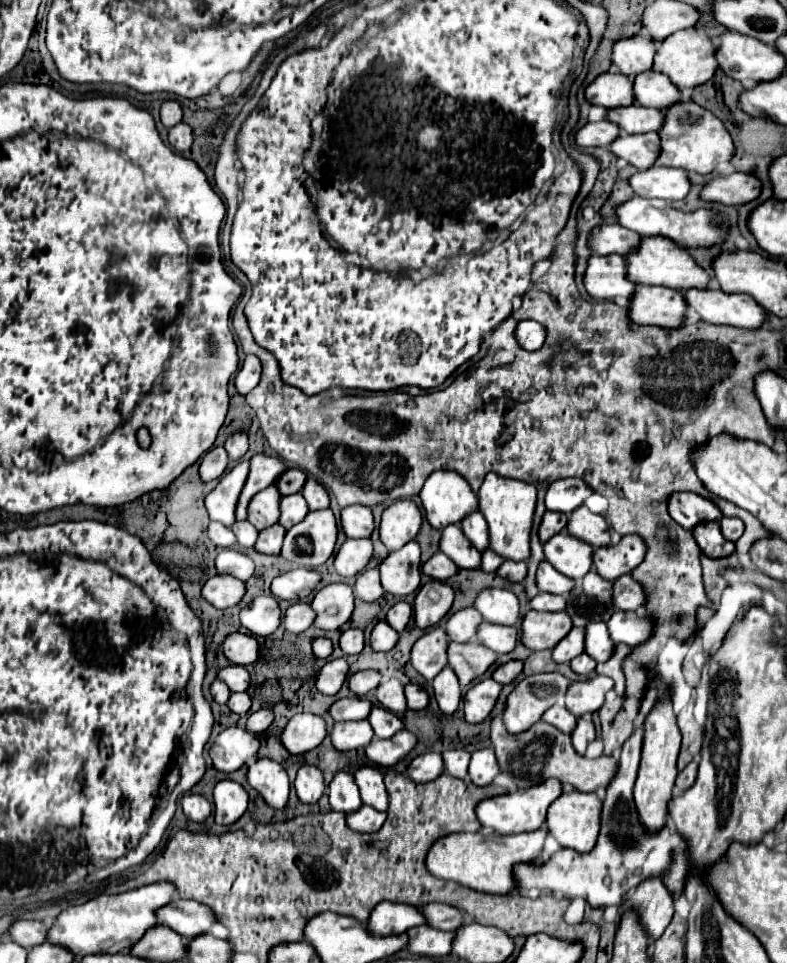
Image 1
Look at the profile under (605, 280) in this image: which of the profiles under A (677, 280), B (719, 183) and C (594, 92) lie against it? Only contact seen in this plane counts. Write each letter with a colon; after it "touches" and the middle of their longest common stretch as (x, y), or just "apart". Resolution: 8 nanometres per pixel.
A: touches (627, 272)
B: apart
C: apart

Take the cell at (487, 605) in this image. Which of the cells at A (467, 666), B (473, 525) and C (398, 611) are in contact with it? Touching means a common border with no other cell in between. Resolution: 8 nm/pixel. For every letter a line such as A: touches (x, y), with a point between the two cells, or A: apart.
A: apart
B: apart
C: apart

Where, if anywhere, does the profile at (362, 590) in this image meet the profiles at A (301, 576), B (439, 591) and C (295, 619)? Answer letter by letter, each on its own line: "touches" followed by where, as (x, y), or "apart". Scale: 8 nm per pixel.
A: apart
B: apart
C: apart

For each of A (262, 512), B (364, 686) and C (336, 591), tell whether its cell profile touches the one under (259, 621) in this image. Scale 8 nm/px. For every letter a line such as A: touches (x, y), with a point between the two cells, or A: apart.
A: apart
B: apart
C: apart

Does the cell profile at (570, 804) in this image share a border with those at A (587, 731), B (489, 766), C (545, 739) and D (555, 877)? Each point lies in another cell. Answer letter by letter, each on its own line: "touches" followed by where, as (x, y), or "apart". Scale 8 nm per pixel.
A: apart
B: apart
C: touches (584, 791)
D: touches (595, 839)

